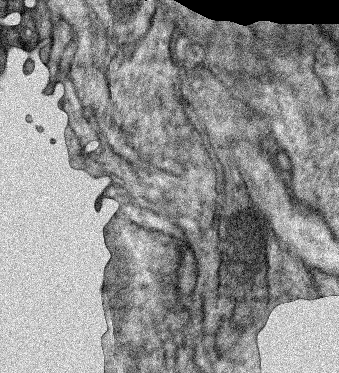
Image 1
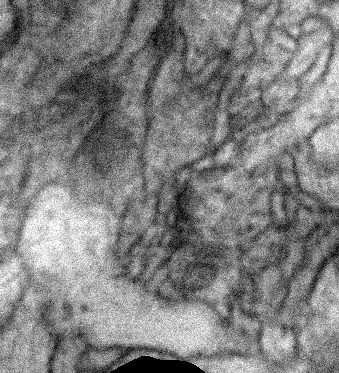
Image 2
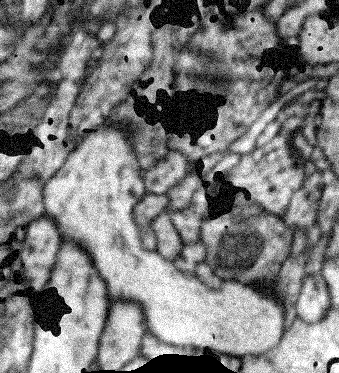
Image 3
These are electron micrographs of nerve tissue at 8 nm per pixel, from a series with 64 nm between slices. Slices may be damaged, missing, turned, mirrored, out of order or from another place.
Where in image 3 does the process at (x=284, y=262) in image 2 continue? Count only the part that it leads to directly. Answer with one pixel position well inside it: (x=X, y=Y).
(x=333, y=195)

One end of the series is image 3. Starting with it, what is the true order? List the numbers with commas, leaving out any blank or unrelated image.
3, 2, 1

